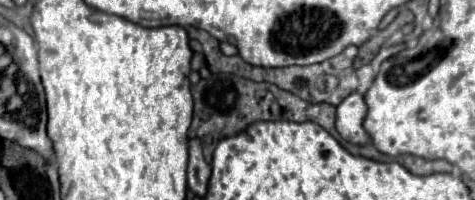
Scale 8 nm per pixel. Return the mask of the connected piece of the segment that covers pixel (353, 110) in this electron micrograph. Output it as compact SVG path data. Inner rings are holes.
M349 94L339 106L337 106L337 120L335 128L341 138L353 144L367 144L369 136L363 128L363 118L367 114L367 106L361 94Z

